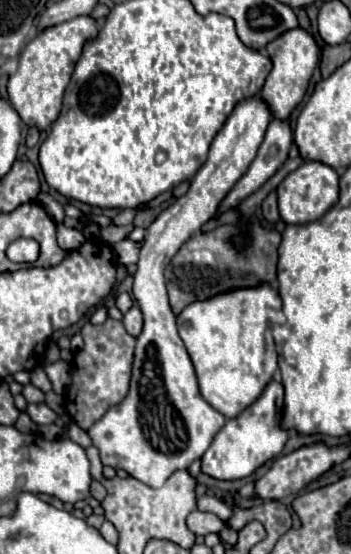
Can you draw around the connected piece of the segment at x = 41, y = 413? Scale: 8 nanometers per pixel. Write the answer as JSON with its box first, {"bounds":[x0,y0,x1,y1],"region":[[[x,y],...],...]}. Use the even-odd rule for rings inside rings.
{"bounds":[27,404,57,424],"region":[[[27,404],[27,414],[37,424],[51,424],[57,422],[57,414],[47,404]]]}

